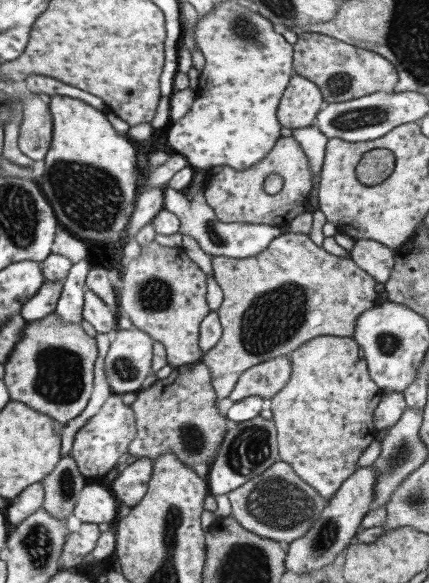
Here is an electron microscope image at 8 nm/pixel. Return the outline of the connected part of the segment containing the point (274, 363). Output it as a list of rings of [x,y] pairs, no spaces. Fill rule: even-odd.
[[[287,356],[271,357],[243,371],[227,397],[234,403],[250,396],[260,396],[266,404],[288,381],[290,370]]]

